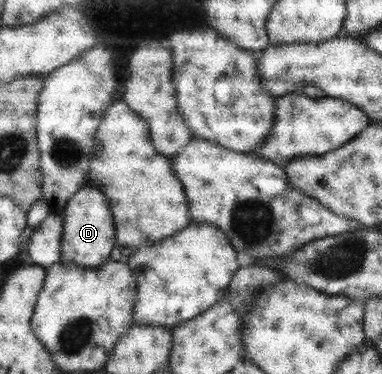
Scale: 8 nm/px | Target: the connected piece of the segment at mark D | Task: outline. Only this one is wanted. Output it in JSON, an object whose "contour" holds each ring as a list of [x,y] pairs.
{"contour":[[[83,184],[67,200],[62,215],[60,261],[80,265],[83,269],[95,267],[109,261],[109,251],[116,245],[115,228],[109,211],[109,202],[97,186]]]}

